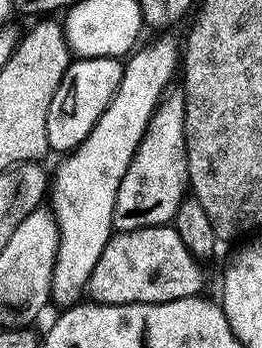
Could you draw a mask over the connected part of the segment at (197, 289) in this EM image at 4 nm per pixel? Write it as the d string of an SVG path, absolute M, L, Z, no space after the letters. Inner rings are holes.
M173 225L119 231L111 235L96 269L92 269L88 295L95 303L132 305L133 303L167 303L177 299L201 296L206 275Z

